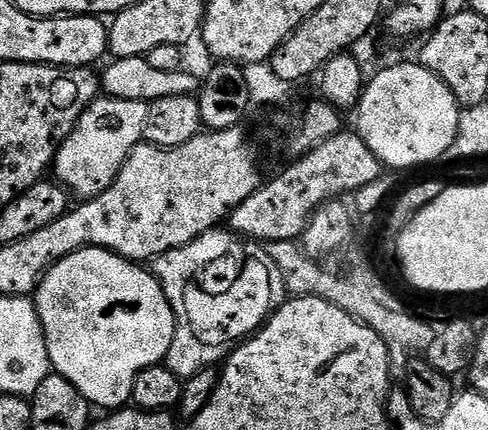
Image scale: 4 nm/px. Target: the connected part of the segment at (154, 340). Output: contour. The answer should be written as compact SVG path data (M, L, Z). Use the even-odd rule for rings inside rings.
M81 247L79 251L70 253L62 261L53 265L44 274L44 278L40 280L40 286L34 292L36 312L42 321L48 356L52 362L52 371L57 375L66 377L66 381L70 381L70 385L74 385L74 389L78 389L78 393L82 393L89 404L96 406L97 403L100 407L108 407L107 409L123 408L131 400L134 381L138 377L138 373L142 373L142 369L150 369L163 364L169 358L169 356L167 357L168 350L171 349L172 342L176 339L176 315L178 319L178 311L177 308L176 311L172 308L172 303L168 300L163 285L150 272L143 271L140 267L143 266L139 262L124 259L104 247Z

